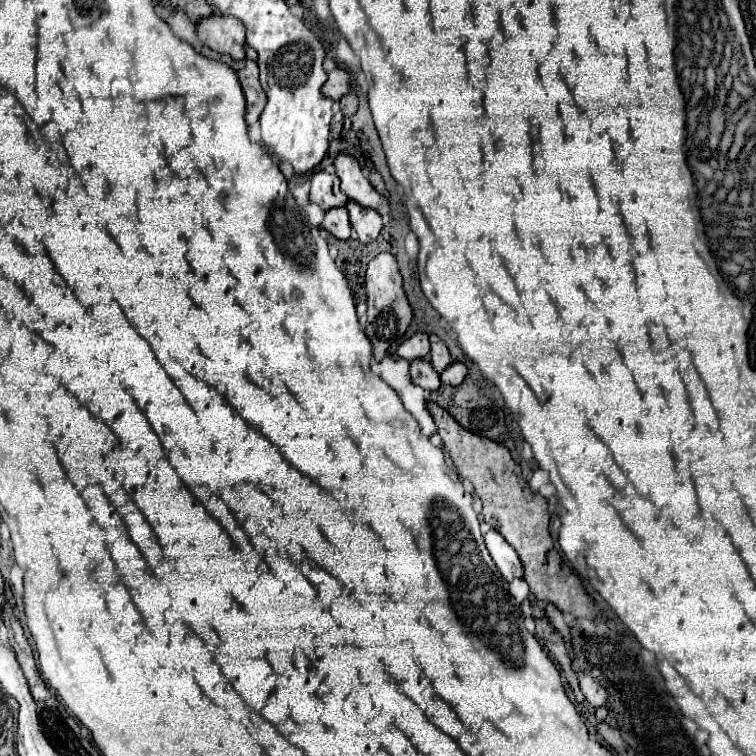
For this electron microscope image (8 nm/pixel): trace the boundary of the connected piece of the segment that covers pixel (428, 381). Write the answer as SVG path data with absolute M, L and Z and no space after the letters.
M420 358L420 360L412 360L410 364L410 380L416 386L422 386L426 390L438 390L440 388L440 374L432 368L428 358Z

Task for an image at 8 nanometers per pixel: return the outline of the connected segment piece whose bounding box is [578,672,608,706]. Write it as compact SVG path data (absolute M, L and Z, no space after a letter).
M580 672L580 674L578 674L578 680L580 680L580 688L582 688L586 700L588 700L592 706L602 706L602 704L606 704L606 700L608 700L606 690L604 690L592 676Z

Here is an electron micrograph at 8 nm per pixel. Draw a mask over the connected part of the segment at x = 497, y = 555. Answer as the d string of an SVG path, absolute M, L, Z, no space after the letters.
M490 530L486 536L486 548L492 556L492 560L496 562L498 570L502 572L502 576L512 582L514 578L522 578L524 576L524 568L522 568L522 562L516 554L516 550L496 532L496 530Z

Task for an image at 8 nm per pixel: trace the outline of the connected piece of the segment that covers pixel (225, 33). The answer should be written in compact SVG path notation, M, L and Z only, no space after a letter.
M214 14L198 22L196 34L202 40L202 44L208 46L210 50L228 54L232 56L232 60L244 60L246 38L244 38L244 24L240 24L240 20Z

